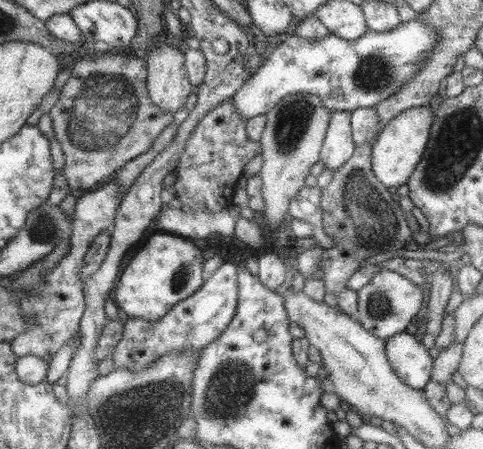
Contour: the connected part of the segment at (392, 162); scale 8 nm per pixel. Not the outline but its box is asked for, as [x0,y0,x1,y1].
[371,104,434,188]

